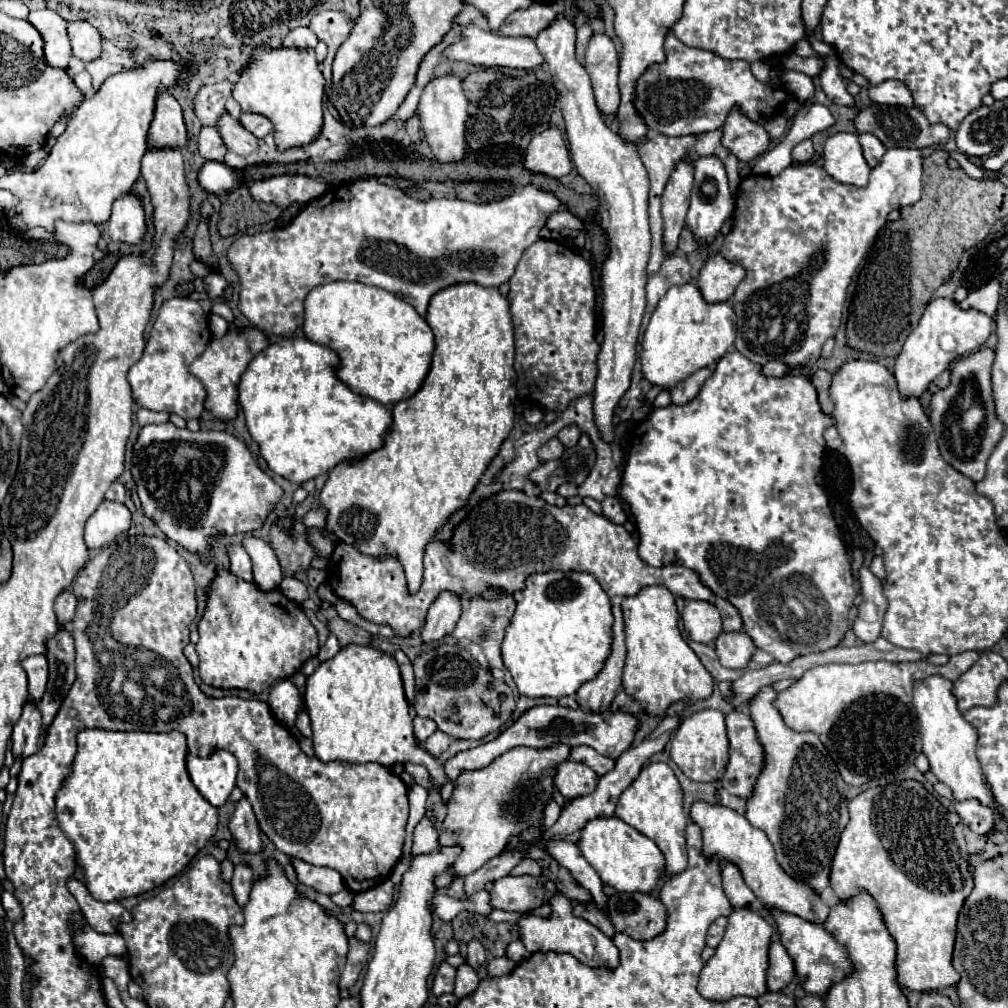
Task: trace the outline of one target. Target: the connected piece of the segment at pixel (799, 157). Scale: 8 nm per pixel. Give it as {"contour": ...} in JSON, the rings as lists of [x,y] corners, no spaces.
{"contour":[[[803,140],[799,142],[795,148],[793,148],[793,160],[799,162],[799,164],[805,164],[805,162],[811,162],[813,158],[813,142],[811,140]]]}

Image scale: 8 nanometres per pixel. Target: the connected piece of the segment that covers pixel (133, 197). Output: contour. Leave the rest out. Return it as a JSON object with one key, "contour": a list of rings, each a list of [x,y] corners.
{"contour":[[[123,194],[113,202],[113,214],[107,224],[107,234],[113,242],[141,244],[147,232],[143,202],[137,194]]]}

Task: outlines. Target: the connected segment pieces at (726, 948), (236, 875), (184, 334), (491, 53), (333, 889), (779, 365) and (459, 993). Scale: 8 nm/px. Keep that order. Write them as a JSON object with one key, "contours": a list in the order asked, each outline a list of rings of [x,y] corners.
{"contours":[[[[749,908],[733,910],[721,944],[715,948],[715,954],[699,974],[699,986],[697,986],[699,994],[715,1002],[725,1002],[735,996],[757,998],[759,994],[765,994],[767,992],[765,974],[767,974],[771,934],[773,934],[771,926],[757,912]]],[[[237,864],[235,872],[233,872],[233,878],[231,878],[231,886],[233,886],[235,900],[239,902],[239,906],[247,904],[251,884],[253,884],[253,870],[247,864]]],[[[169,298],[157,312],[153,322],[145,352],[141,360],[129,370],[129,384],[133,388],[133,398],[139,406],[149,410],[163,410],[169,414],[179,414],[185,420],[199,418],[205,402],[203,384],[189,372],[191,362],[203,354],[211,340],[209,316],[203,312],[199,302],[191,298]]],[[[467,24],[467,28],[463,28],[461,36],[457,42],[453,42],[451,46],[447,46],[441,52],[443,58],[449,60],[461,60],[467,64],[475,64],[475,66],[501,66],[501,68],[509,68],[509,70],[533,70],[535,66],[543,64],[543,56],[539,54],[535,40],[527,38],[527,36],[517,36],[517,38],[505,38],[505,36],[497,36],[477,24]]],[[[293,860],[293,866],[295,866],[295,870],[297,870],[299,880],[301,880],[305,886],[315,888],[317,892],[337,894],[339,890],[345,888],[341,874],[339,874],[337,870],[333,870],[333,868],[319,868],[319,866],[307,864],[307,862],[303,862],[303,860]]],[[[767,362],[763,366],[765,376],[785,376],[787,370],[789,370],[789,366],[783,366],[783,362]]],[[[461,964],[461,966],[457,968],[455,990],[453,990],[453,994],[455,994],[457,998],[465,998],[465,996],[469,996],[469,994],[477,988],[477,984],[479,984],[479,976],[477,976],[477,972],[475,972],[471,966]]]]}

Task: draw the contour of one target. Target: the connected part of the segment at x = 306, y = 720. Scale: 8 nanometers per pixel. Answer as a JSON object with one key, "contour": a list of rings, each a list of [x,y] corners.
{"contour":[[[301,710],[301,712],[297,714],[297,728],[299,728],[299,732],[301,732],[303,736],[308,738],[312,737],[310,718],[305,710]]]}

